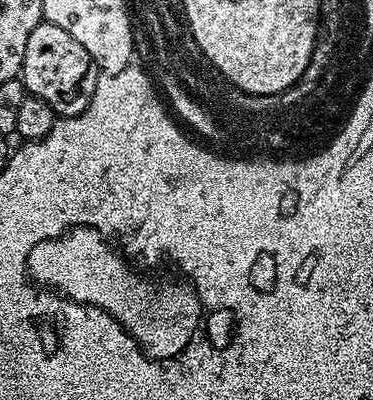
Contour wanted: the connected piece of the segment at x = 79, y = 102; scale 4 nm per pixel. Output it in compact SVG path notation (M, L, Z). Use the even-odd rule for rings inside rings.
M43 22L32 30L32 34L28 34L28 46L24 46L20 73L22 85L31 97L43 99L58 118L86 111L92 102L99 75L100 69L94 64L88 50L84 50L84 46L80 46L80 42L76 42L68 30L60 30L60 26Z

